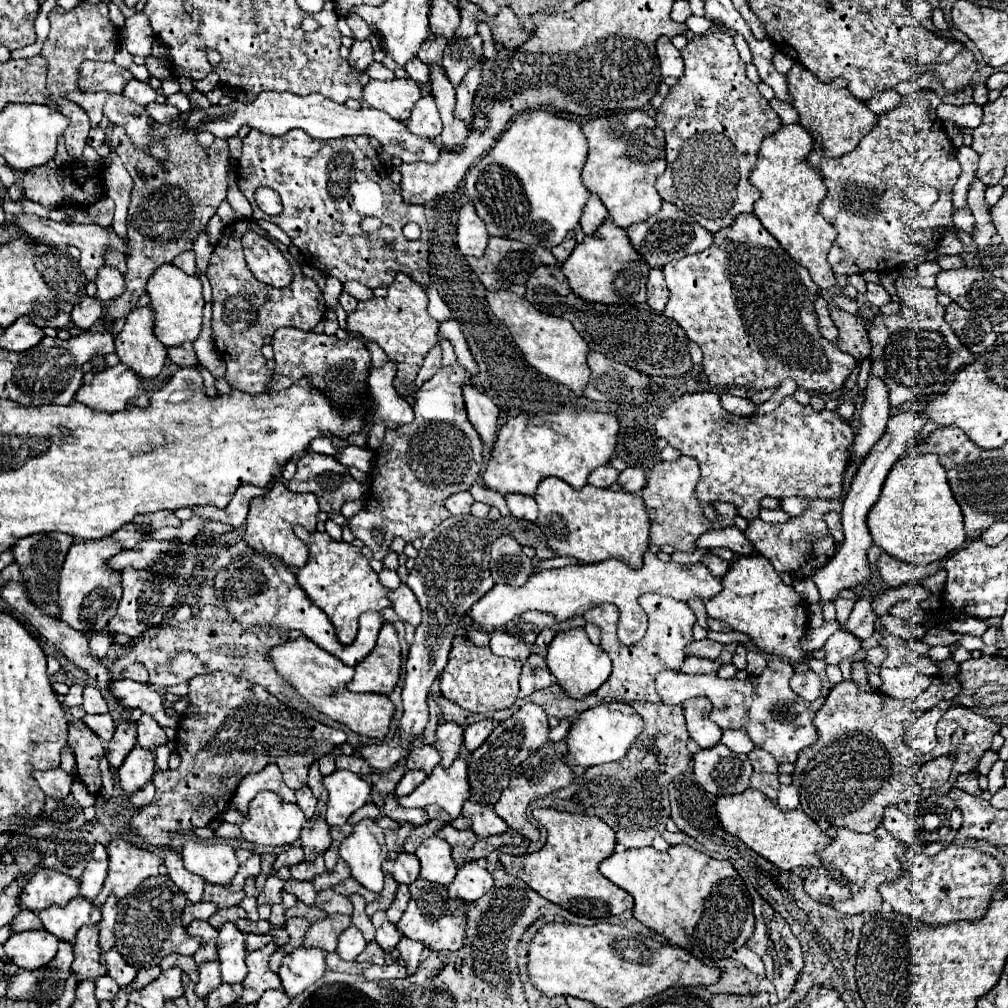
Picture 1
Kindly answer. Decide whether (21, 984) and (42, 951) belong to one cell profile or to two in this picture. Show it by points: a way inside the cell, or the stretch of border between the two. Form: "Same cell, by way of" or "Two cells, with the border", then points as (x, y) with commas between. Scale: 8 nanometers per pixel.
Two cells, with the border (19, 968), (32, 971), (39, 970), (40, 968), (46, 966), (46, 964), (49, 964), (54, 959), (54, 956), (56, 956), (57, 954), (59, 940)

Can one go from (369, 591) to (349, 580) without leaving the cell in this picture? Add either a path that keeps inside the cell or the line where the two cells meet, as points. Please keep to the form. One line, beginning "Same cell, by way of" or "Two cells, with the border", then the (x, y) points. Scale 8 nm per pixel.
Same cell, by way of (358, 590)

